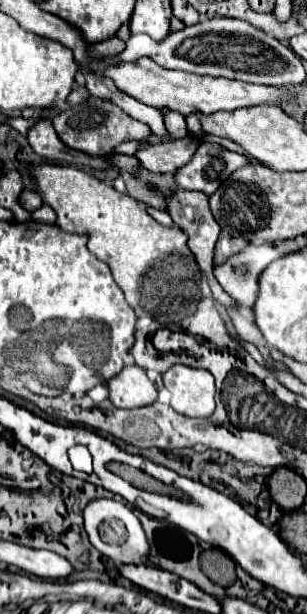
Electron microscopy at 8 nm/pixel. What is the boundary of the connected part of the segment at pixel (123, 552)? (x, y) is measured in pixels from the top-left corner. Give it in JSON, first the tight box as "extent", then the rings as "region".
{"extent":[84,499,150,565],"region":[[[94,499],[84,509],[84,527],[88,533],[90,543],[108,559],[112,559],[116,565],[140,565],[142,557],[148,555],[150,545],[146,539],[146,533],[134,515],[134,511],[114,499]]]}

